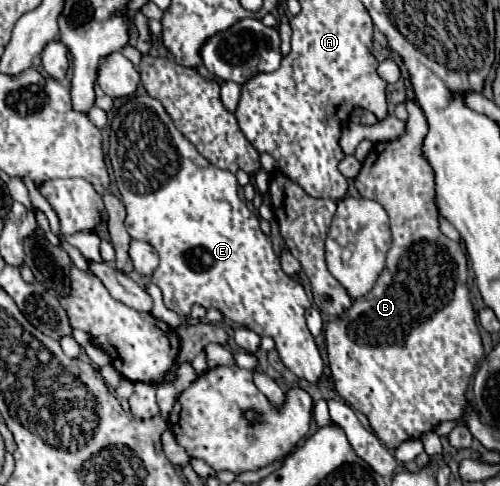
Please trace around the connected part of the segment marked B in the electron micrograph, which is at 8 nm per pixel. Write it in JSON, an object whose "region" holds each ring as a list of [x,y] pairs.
{"region":[[[407,100],[407,110],[409,110],[409,120],[407,120],[407,134],[397,138],[397,140],[391,140],[391,142],[381,142],[381,144],[375,144],[369,152],[369,156],[365,158],[363,162],[363,168],[359,172],[359,176],[355,178],[355,188],[359,190],[359,194],[367,200],[375,200],[379,202],[385,212],[389,214],[389,220],[391,220],[391,236],[393,236],[393,244],[387,252],[387,266],[385,270],[381,272],[377,284],[373,286],[373,290],[359,298],[359,300],[353,300],[351,308],[347,312],[343,312],[339,318],[331,320],[325,328],[325,340],[327,340],[327,358],[329,358],[329,368],[331,368],[331,380],[333,380],[333,386],[335,386],[335,392],[349,404],[353,406],[355,410],[361,410],[375,436],[387,446],[387,448],[397,448],[399,444],[407,442],[407,440],[417,440],[421,438],[421,434],[425,432],[431,432],[437,428],[439,422],[443,420],[457,420],[461,418],[463,414],[463,408],[465,408],[465,394],[467,394],[467,384],[469,384],[469,378],[471,374],[475,372],[477,368],[477,362],[483,358],[483,344],[481,344],[481,336],[479,336],[479,328],[477,328],[477,316],[475,316],[475,310],[471,306],[471,300],[469,300],[469,288],[467,288],[467,256],[461,248],[459,242],[453,242],[449,240],[447,236],[441,234],[439,230],[439,222],[437,222],[437,206],[435,206],[435,176],[433,176],[433,168],[431,164],[425,160],[425,156],[421,156],[421,144],[425,140],[425,132],[427,132],[427,120],[421,112],[421,108],[413,102],[413,100]]]}

